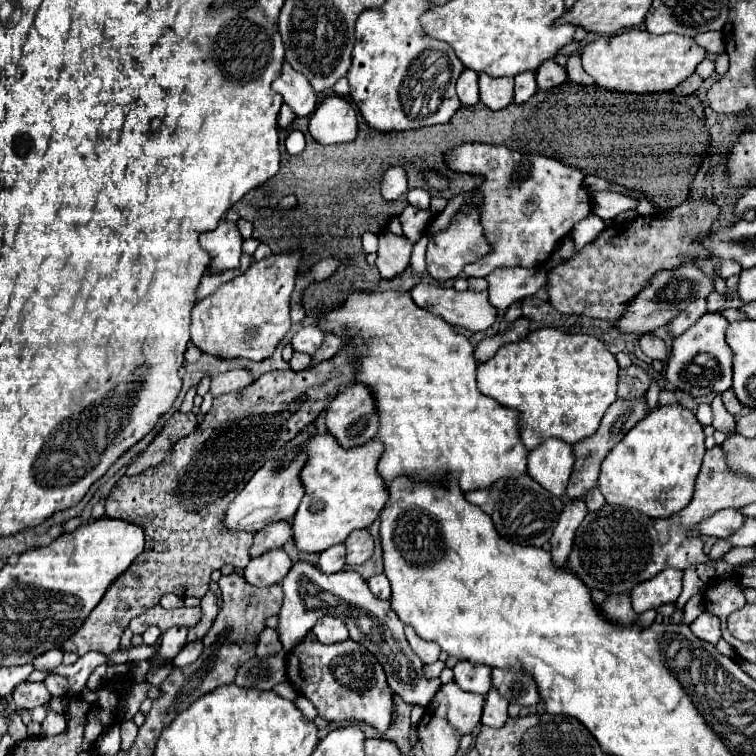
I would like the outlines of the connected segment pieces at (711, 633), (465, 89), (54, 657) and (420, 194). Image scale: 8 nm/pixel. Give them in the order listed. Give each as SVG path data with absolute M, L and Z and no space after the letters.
M701 612L697 620L691 622L691 630L697 638L717 644L721 638L721 628L719 628L719 618L715 618L715 614L711 612Z
M463 70L457 82L457 94L463 106L473 106L479 102L479 88L477 88L477 72Z
M54 648L53 650L49 650L49 652L46 652L45 654L37 657L33 661L33 665L36 670L46 671L54 669L55 667L62 664L62 660L63 652L58 648Z
M415 188L415 190L407 192L407 200L409 200L409 204L413 204L413 206L417 206L417 208L429 210L429 200L431 200L431 196L429 196L429 192L423 190L423 188Z

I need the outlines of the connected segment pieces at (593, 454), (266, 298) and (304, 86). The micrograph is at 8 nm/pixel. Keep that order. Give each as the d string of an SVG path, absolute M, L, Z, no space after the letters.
M641 396L637 400L615 400L609 410L605 412L605 418L601 420L601 426L597 430L595 436L585 438L583 442L577 442L573 446L575 452L575 466L573 466L573 474L569 478L569 486L567 486L567 496L569 498L581 498L585 496L593 486L597 486L597 478L599 478L599 470L601 470L601 462L607 456L607 452L645 416L649 414L649 406L647 406L647 398Z
M299 248L271 254L259 262L251 262L247 272L221 284L217 294L203 298L191 312L191 342L201 352L223 358L269 358L277 344L291 328L291 294L295 290L295 278L303 252Z
M287 62L283 64L281 76L273 82L275 90L283 96L285 104L297 114L297 116L307 116L315 110L317 96L307 82L307 78L299 72L295 72Z

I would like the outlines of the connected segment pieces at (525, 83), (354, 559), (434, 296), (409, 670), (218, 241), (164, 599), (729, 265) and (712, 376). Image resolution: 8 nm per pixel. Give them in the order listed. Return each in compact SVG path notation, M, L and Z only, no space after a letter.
M523 72L515 76L515 96L513 96L515 104L527 102L535 92L537 92L537 84L533 72Z
M369 530L351 532L351 536L345 540L345 546L347 546L347 564L351 566L367 562L375 550L375 542Z
M419 282L409 290L409 294L419 308L441 316L453 326L463 326L477 332L487 330L495 322L495 308L491 306L485 290L457 292L453 288Z
M297 560L283 578L281 586L285 598L283 598L283 608L279 612L277 630L285 650L291 650L323 616L337 616L347 624L351 640L363 644L379 660L379 664L387 674L387 684L395 694L403 696L405 702L411 706L417 704L427 706L431 702L431 698L441 686L439 678L427 680L423 676L421 660L413 652L409 654L409 644L403 634L405 624L391 610L389 600L381 600L371 594L367 582L359 574L349 574L349 572L323 574L315 564L307 560Z
M221 220L219 226L211 232L203 232L199 236L199 244L203 250L209 250L211 264L207 268L207 274L221 274L225 270L239 268L239 256L241 256L241 234L233 222Z
M165 594L161 597L159 605L165 609L176 609L184 606L184 599L175 594Z
M723 262L723 266L719 268L717 276L719 276L721 280L727 280L729 276L737 276L739 272L741 272L741 266L739 266L737 262Z
M705 314L695 322L691 328L687 328L679 338L673 340L673 352L667 360L665 376L667 380L689 392L691 396L705 396L709 392L725 392L731 388L731 362L733 354L725 340L725 330L729 322L721 314Z

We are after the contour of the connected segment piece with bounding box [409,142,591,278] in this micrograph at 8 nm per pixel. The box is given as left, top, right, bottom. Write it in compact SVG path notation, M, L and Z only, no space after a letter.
M461 144L447 152L445 162L451 170L467 172L483 176L483 184L473 190L459 192L457 196L449 198L447 208L435 216L427 234L415 244L409 268L415 274L425 272L425 248L429 238L447 228L455 214L461 212L465 202L471 202L477 194L481 194L483 202L479 206L479 220L491 246L489 254L479 258L479 262L467 264L463 274L483 278L491 274L499 266L523 266L523 268L539 268L543 262L555 252L561 238L565 238L571 228L591 214L591 198L583 188L585 174L565 166L553 158L539 156L539 154L525 154L517 150L509 150L507 146L487 146L487 144Z

